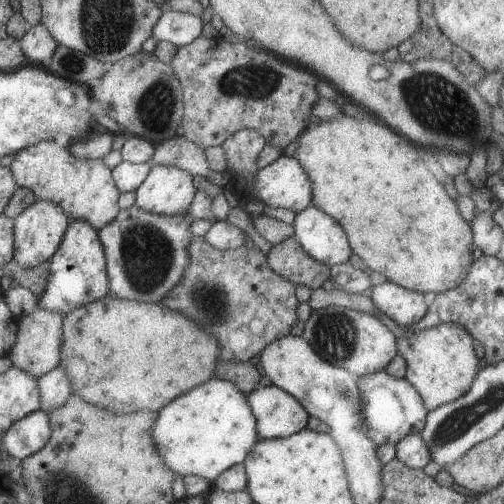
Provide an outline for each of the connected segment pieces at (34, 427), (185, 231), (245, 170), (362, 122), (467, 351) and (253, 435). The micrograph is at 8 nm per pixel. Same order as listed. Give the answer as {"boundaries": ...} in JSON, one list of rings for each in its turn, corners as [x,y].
{"boundaries":[[[[41,408],[10,425],[3,435],[3,448],[20,460],[46,446],[51,437],[49,414]]],[[[136,205],[120,209],[118,216],[99,231],[99,239],[105,250],[107,277],[110,291],[120,299],[136,302],[158,303],[178,283],[190,264],[187,248],[194,235],[190,231],[192,218],[189,215],[159,215],[139,209]]],[[[240,129],[222,144],[228,158],[227,170],[231,174],[232,188],[241,197],[238,206],[254,198],[254,177],[260,170],[257,158],[265,144],[266,139],[254,129]]],[[[346,110],[339,117],[308,125],[297,137],[293,157],[312,181],[312,205],[338,221],[369,272],[382,272],[388,281],[423,295],[449,291],[465,280],[474,262],[473,230],[406,137],[374,117]]],[[[388,322],[394,332],[399,353],[406,359],[408,382],[418,390],[429,411],[464,396],[480,370],[480,359],[474,350],[475,338],[459,324],[440,323],[433,327],[407,331],[406,326]]],[[[214,376],[204,384],[177,396],[158,411],[151,437],[165,460],[165,465],[175,472],[176,476],[194,475],[205,478],[213,483],[221,472],[243,463],[250,448],[258,442],[257,420],[250,408],[248,396],[233,382]]]]}

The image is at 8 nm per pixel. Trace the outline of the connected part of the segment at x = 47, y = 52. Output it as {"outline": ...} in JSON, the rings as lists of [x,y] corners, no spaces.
{"outline":[[[41,22],[29,27],[18,41],[26,58],[32,62],[39,62],[40,65],[52,57],[60,45]]]}

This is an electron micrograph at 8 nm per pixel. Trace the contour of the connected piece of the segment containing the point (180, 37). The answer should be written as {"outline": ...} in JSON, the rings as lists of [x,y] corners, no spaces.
{"outline":[[[168,11],[161,14],[152,29],[152,34],[156,40],[168,41],[177,47],[183,47],[201,36],[203,23],[206,20],[207,17]]]}

